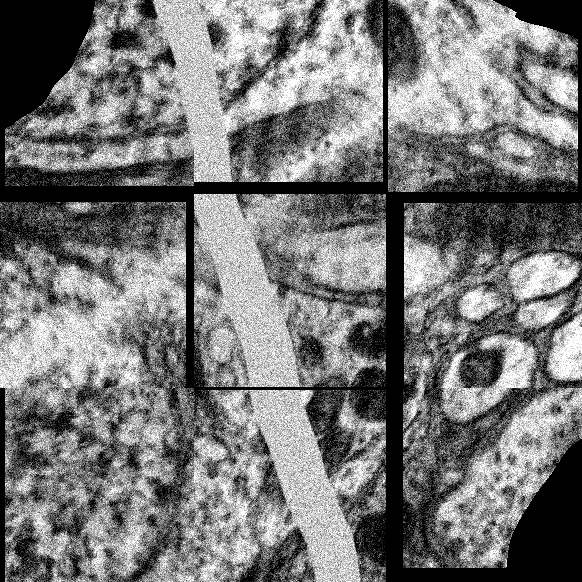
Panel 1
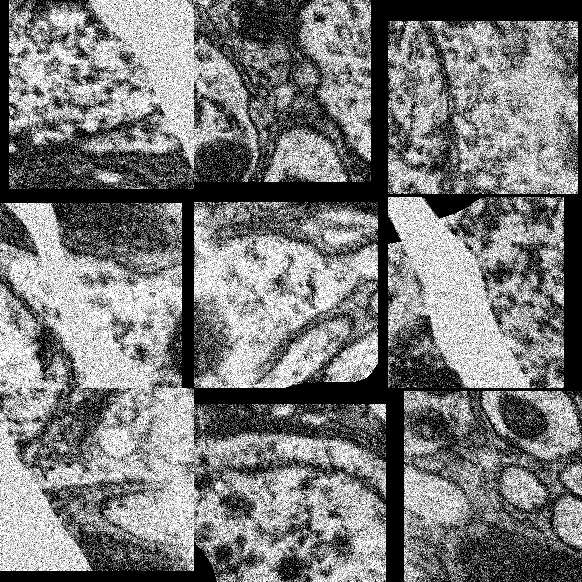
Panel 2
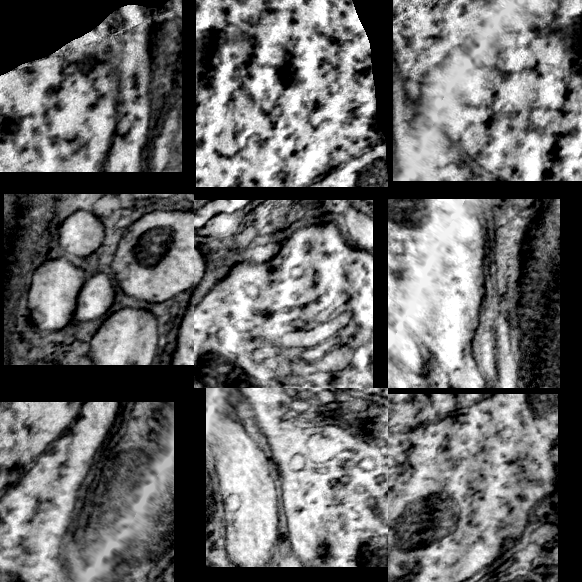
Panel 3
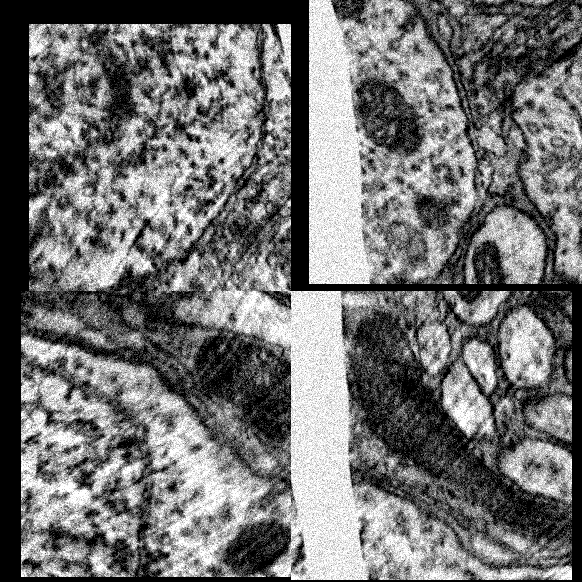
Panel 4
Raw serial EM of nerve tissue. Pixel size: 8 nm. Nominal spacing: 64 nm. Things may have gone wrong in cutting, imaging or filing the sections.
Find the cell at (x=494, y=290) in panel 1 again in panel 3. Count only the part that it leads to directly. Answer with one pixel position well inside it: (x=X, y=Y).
(x=81, y=233)

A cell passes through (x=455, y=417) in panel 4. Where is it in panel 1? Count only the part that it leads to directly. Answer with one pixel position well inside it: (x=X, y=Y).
(x=545, y=275)

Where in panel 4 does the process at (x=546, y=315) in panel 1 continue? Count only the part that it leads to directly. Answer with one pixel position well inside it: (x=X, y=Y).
(x=482, y=360)

